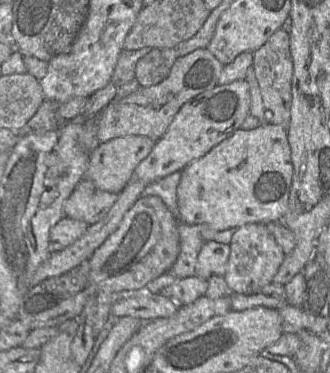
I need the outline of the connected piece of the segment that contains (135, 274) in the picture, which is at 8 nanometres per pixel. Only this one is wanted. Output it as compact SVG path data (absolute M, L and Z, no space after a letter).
M154 195L140 196L125 213L118 228L97 248L92 257L61 276L49 278L32 287L19 306L19 321L30 329L57 326L69 319L81 318L87 301L99 292L118 294L145 286L167 273L180 251L178 218Z

